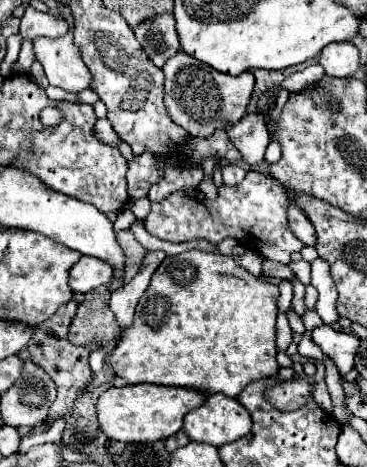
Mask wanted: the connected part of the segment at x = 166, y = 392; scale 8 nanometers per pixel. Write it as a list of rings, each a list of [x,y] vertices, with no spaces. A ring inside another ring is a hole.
[[[127,385],[111,387],[97,401],[97,419],[101,431],[123,443],[151,443],[163,441],[169,435],[177,433],[183,427],[183,417],[191,409],[199,407],[205,401],[205,393],[193,393],[193,389],[169,389],[159,385]]]

